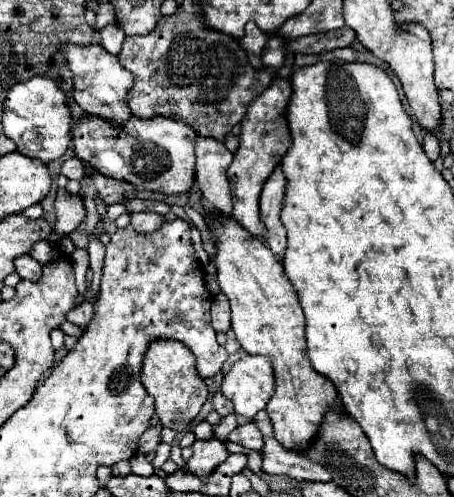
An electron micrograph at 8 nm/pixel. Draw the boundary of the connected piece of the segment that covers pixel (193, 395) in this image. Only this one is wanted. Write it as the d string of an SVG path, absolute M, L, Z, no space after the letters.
M170 339L150 343L142 367L142 385L156 399L156 415L162 427L170 427L174 431L186 429L208 399L208 387L198 375L196 357L190 349L186 349L186 345Z

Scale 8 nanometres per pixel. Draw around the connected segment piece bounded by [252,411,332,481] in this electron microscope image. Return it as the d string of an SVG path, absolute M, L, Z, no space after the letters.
M260 411L252 419L258 429L264 435L264 447L262 447L262 471L272 475L288 475L298 481L330 481L332 475L316 461L312 461L306 455L298 455L292 451L286 451L278 441L274 439L272 423L266 411Z

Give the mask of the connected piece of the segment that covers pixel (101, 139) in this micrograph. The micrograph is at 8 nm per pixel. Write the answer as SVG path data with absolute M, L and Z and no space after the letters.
M86 115L72 123L72 147L78 159L92 165L106 177L132 183L138 189L160 191L166 195L184 193L194 185L194 145L196 131L186 123L172 119L130 117L130 123L126 123L126 131L122 131L122 135L92 115Z

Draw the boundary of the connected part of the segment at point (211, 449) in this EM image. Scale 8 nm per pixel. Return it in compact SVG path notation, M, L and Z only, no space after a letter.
M218 439L210 441L194 441L192 445L194 455L188 461L190 473L194 473L200 479L206 479L218 465L222 465L228 459L228 451Z

